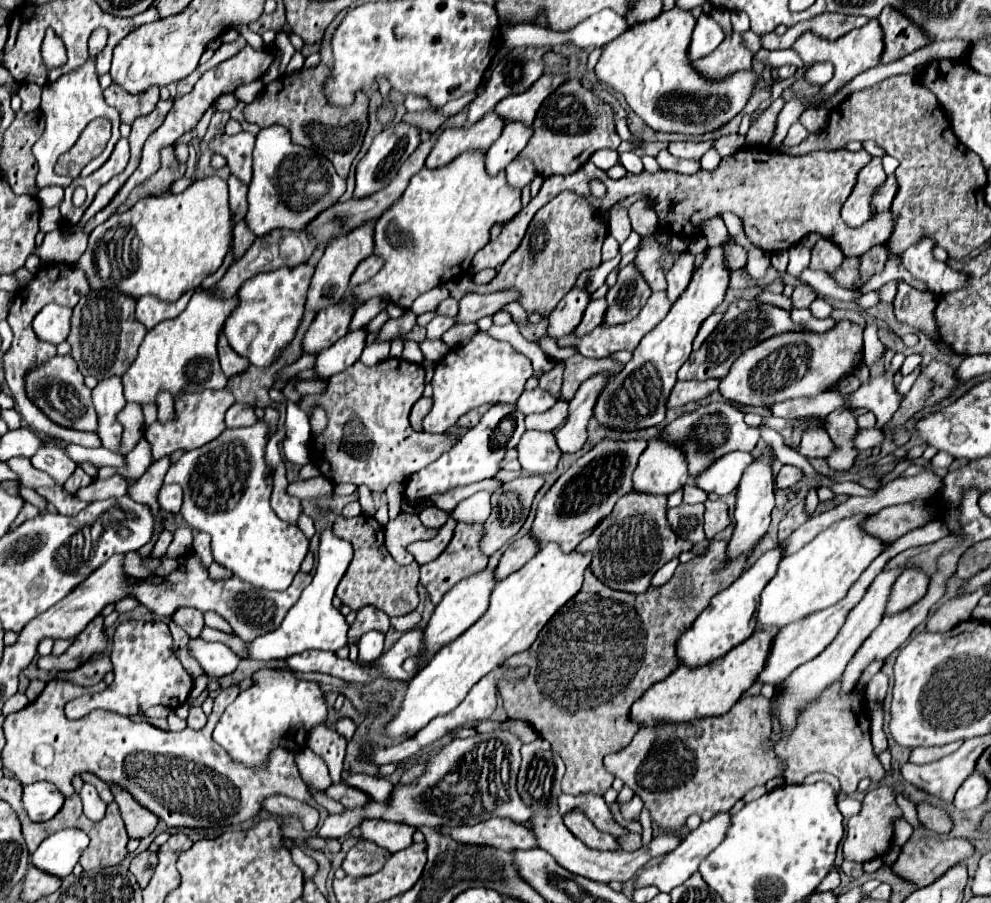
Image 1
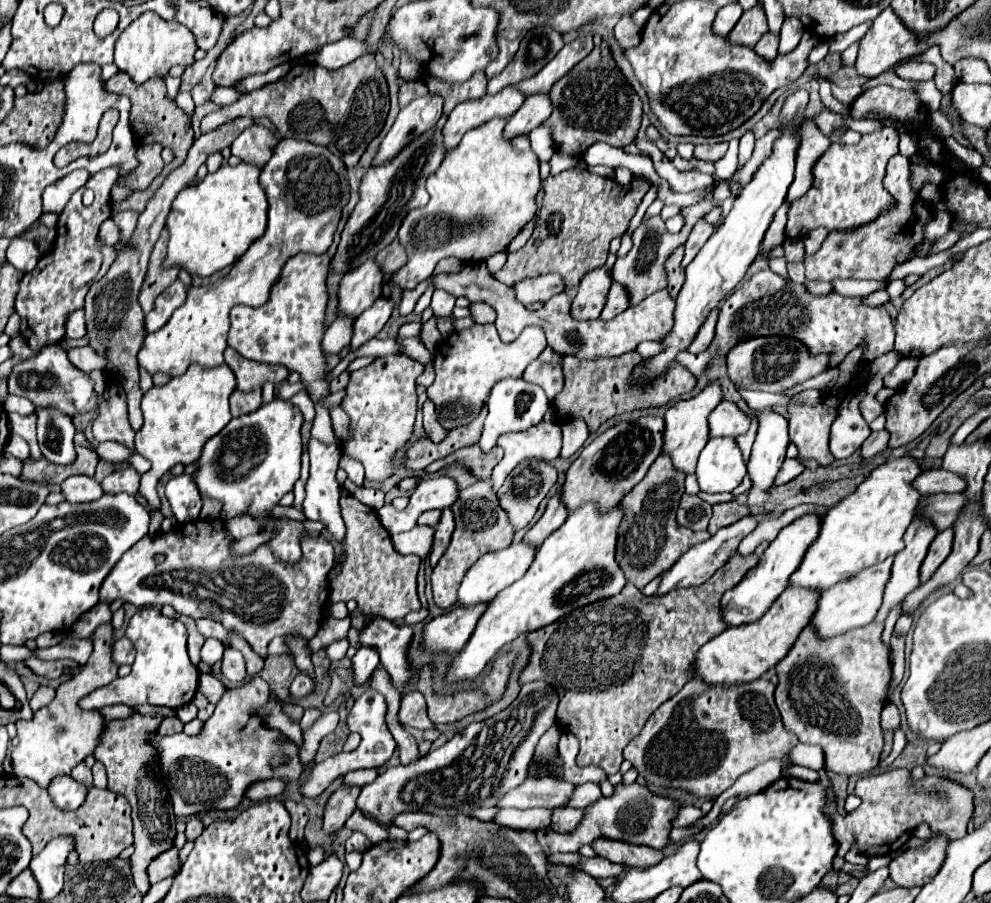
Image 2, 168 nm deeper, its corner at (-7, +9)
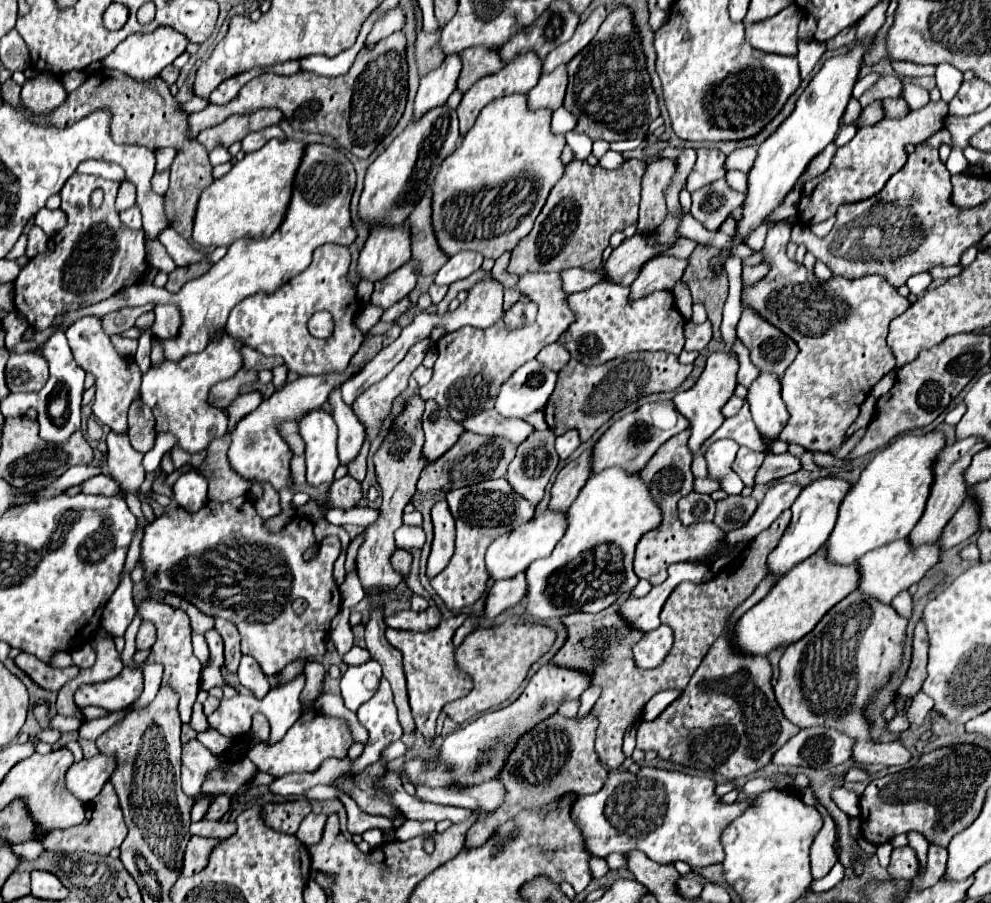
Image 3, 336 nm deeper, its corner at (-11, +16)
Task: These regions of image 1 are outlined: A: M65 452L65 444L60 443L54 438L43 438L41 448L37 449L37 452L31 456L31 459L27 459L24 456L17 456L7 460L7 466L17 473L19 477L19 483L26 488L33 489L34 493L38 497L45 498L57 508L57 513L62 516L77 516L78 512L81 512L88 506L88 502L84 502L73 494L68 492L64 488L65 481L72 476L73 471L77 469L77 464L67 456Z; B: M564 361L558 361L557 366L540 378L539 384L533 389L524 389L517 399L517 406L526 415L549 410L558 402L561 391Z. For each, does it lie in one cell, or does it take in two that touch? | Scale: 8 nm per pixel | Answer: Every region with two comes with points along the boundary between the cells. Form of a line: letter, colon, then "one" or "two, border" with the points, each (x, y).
A: two, border (30, 459), (29, 461), (35, 467), (45, 471), (62, 485)
B: two, border (538, 384), (547, 391), (557, 399)

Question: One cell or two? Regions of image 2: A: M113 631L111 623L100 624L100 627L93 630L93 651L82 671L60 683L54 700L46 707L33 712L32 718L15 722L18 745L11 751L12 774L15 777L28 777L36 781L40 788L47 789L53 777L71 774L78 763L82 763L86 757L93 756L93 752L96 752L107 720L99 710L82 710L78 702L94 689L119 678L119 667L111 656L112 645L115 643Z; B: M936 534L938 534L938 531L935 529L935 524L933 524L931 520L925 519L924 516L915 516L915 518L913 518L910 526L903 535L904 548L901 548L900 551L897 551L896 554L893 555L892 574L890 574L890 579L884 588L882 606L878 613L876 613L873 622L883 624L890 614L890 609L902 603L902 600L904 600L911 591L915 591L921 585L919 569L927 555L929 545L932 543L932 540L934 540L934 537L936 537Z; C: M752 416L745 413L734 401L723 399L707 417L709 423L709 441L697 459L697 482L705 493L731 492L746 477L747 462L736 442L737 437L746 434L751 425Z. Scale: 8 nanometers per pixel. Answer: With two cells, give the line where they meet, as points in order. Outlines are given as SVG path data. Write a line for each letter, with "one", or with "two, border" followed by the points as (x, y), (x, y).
A: one
B: one
C: two, border (709, 439), (716, 436), (731, 436), (735, 440)

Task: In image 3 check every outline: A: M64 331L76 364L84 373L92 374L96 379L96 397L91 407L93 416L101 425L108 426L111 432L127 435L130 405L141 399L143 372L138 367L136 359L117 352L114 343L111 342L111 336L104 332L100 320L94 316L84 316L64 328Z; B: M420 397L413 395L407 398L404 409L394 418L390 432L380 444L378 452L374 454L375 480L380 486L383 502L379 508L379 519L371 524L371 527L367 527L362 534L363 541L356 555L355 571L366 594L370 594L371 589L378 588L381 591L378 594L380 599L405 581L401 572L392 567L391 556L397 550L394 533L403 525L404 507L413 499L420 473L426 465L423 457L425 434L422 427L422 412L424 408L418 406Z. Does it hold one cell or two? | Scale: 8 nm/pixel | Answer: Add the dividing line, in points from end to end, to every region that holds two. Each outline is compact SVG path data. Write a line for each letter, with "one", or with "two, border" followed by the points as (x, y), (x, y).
A: one
B: one

